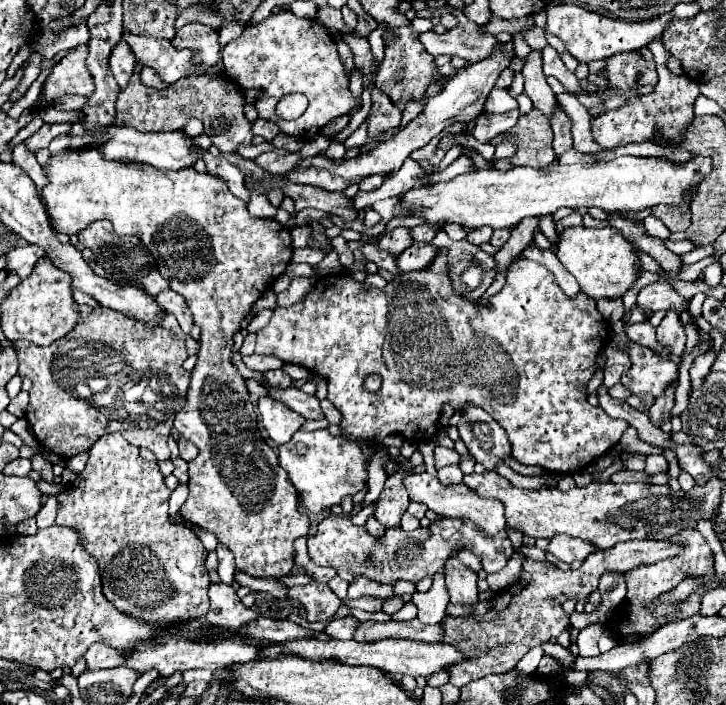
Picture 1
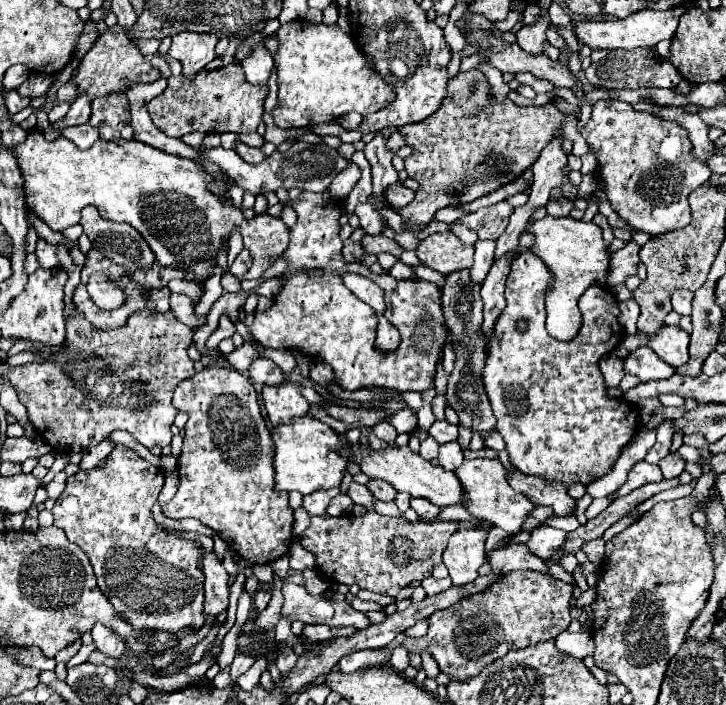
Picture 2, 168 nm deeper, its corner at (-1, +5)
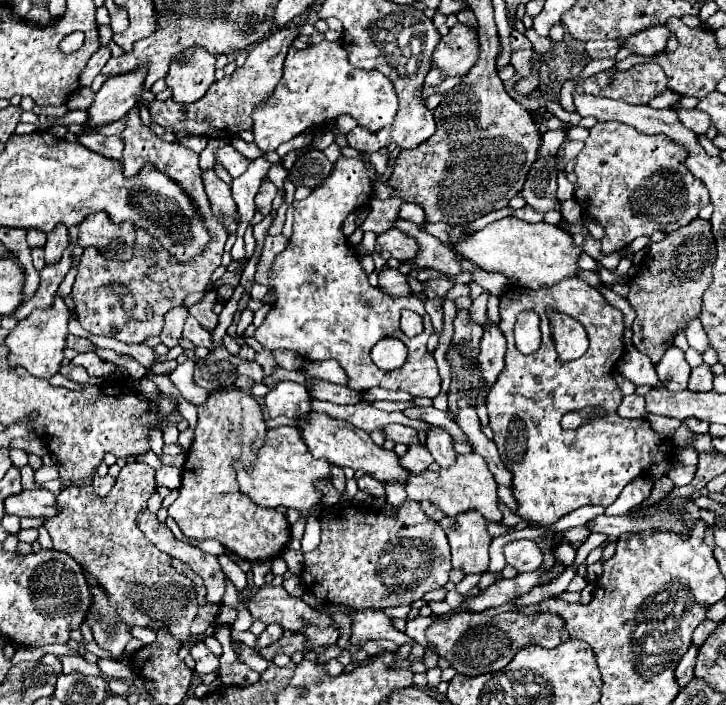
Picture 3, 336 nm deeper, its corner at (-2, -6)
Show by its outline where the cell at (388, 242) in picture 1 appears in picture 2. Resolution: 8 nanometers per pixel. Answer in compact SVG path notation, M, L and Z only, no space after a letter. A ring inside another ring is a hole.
M479 70L461 72L453 80L449 80L447 96L443 98L439 112L435 112L435 116L431 116L431 120L423 120L423 124L407 124L407 126L399 128L399 132L405 134L405 142L409 146L413 146L413 150L415 150L409 158L405 158L405 170L409 172L409 176L413 180L417 180L421 184L421 188L415 194L415 200L401 210L405 230L411 224L419 224L419 226L429 224L433 220L433 214L439 208L477 200L479 196L489 194L489 192L501 188L503 184L513 182L529 166L533 166L533 162L539 158L541 150L555 138L557 132L561 132L563 140L573 142L572 153L574 155L581 157L585 152L589 152L585 138L581 138L581 134L577 132L577 118L573 114L563 114L553 104L515 106L509 98L503 104L499 104L497 100L493 100L489 96L489 82Z

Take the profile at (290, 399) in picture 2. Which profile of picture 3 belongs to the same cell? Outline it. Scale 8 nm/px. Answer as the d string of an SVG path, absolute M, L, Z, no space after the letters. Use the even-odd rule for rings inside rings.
M280 381L272 391L268 391L264 405L270 417L286 415L290 419L296 419L300 413L306 413L310 409L310 397L306 387L292 381Z

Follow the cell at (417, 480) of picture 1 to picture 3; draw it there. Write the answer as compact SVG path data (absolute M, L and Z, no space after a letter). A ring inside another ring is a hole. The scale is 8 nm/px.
M308 411L308 415L300 415L300 419L296 419L296 421L298 421L296 427L300 429L304 443L316 457L324 457L326 461L340 465L340 467L352 467L356 471L364 469L368 475L372 475L374 479L378 479L382 483L398 479L404 485L406 479L410 477L410 473L398 465L398 455L394 451L386 451L386 449L378 447L366 431L356 429L348 421L332 419L330 415L318 413L318 411Z

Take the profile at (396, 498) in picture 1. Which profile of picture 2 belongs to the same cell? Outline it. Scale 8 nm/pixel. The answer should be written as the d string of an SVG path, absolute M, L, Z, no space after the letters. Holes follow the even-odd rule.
M371 480L367 488L373 492L377 500L383 500L383 502L393 502L397 496L397 490L391 488L391 484L387 484L385 480Z

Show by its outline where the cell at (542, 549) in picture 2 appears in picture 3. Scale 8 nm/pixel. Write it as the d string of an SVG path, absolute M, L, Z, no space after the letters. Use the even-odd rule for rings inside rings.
M530 539L512 541L512 543L504 545L502 553L506 557L506 563L512 565L518 573L532 573L542 563L542 553L540 553L536 541L530 541Z

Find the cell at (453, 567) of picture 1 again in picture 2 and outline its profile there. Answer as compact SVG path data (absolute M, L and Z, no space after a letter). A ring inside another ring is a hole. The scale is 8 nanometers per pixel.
M461 522L459 530L451 536L443 552L443 564L455 586L465 586L479 576L477 570L485 562L485 540L487 532L475 528L471 522Z

